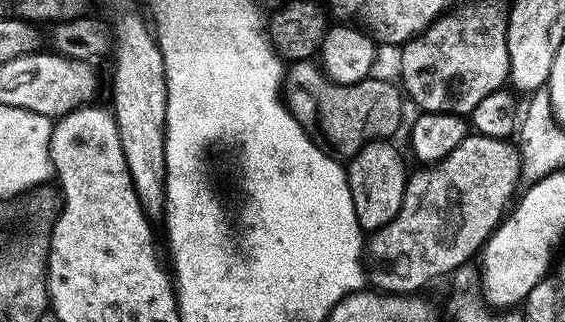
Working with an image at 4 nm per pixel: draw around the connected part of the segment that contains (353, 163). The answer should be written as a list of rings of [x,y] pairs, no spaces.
[[[389,140],[373,141],[362,148],[355,157],[349,158],[345,166],[348,187],[356,207],[356,219],[363,234],[373,235],[383,229],[400,211],[404,203],[404,191],[408,180],[406,165],[398,149]]]

